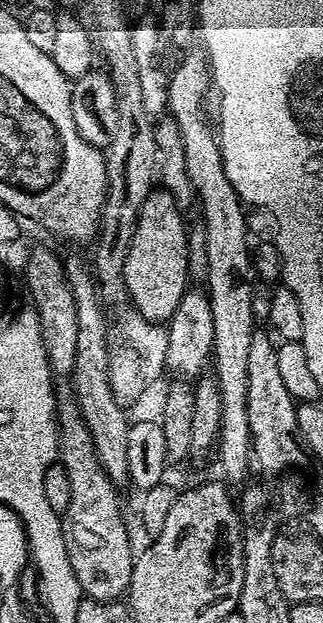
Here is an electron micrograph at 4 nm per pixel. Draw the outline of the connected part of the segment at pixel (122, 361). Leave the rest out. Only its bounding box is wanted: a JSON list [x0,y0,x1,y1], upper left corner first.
[108,312,167,404]

